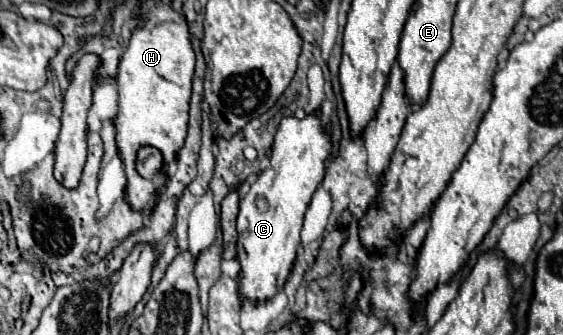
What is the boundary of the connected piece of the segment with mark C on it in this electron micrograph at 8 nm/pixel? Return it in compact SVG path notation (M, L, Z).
M306 114L302 120L284 116L280 120L272 156L266 170L250 184L250 192L240 202L238 214L238 260L242 266L240 294L244 300L268 300L282 290L284 280L290 276L290 266L300 246L300 230L304 212L324 178L324 162L332 156L330 130L322 124L320 116Z

